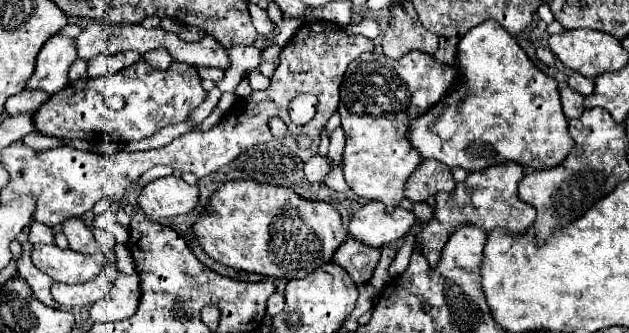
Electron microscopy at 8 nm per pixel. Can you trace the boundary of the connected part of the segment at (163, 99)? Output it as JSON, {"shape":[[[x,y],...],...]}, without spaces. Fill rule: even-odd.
{"shape":[[[145,60],[123,68],[115,76],[107,78],[85,78],[65,86],[57,96],[51,96],[39,110],[37,110],[37,130],[45,136],[55,136],[61,140],[87,140],[93,144],[93,138],[119,140],[119,142],[137,142],[151,138],[157,130],[185,122],[193,108],[197,108],[207,92],[201,88],[201,80],[197,70],[189,66],[173,62],[167,70],[151,68]],[[113,94],[121,94],[125,98],[123,110],[111,110],[107,100]]]}

